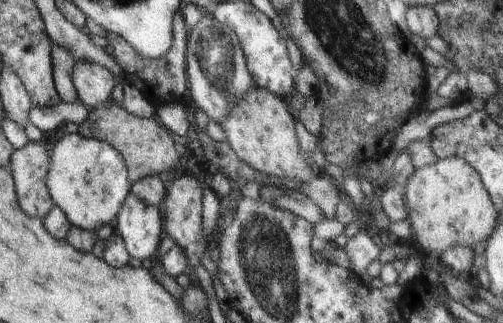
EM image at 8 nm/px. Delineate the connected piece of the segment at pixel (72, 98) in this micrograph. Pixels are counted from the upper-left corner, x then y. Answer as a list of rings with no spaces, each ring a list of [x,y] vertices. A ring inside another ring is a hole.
[[[55,44],[52,45],[51,56],[53,81],[61,101],[66,103],[78,101],[77,91],[72,81],[73,67],[76,59],[64,47],[58,47]]]

